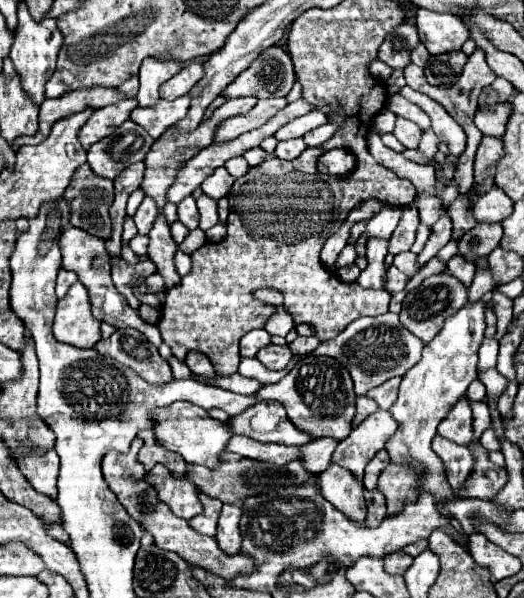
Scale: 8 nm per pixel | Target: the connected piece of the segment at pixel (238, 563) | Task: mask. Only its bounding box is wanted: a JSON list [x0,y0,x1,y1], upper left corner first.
[145,504,257,580]

